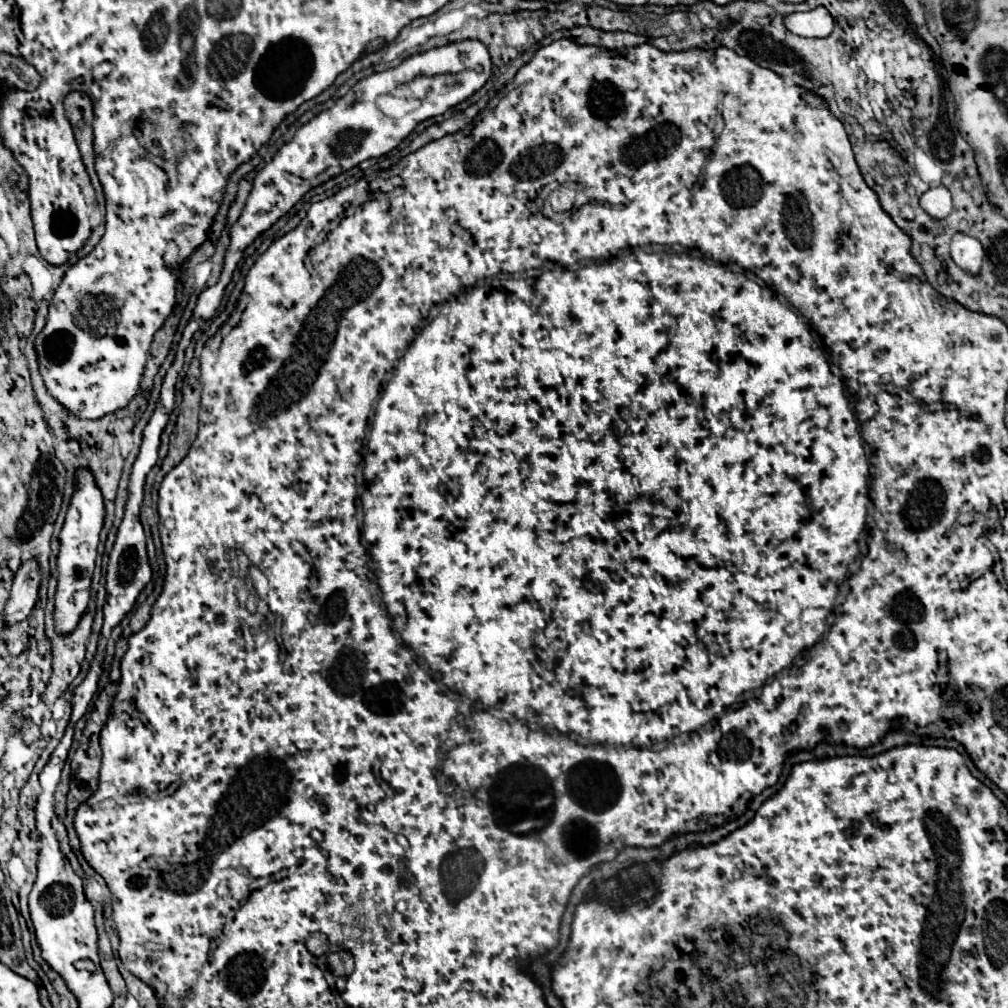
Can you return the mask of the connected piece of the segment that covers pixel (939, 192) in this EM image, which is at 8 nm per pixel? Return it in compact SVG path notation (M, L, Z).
M932 187L920 197L920 207L932 217L932 219L946 219L952 211L952 197L946 187Z

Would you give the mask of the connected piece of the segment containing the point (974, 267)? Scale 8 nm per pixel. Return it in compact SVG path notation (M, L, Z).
M956 233L950 242L950 256L959 267L976 275L984 259L984 248L982 243L978 243L978 239Z

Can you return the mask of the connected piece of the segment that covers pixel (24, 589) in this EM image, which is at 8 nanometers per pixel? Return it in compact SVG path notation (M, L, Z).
M30 557L30 559L22 561L22 567L16 571L16 577L14 577L12 595L4 609L6 625L14 625L30 615L30 611L38 599L40 581L42 581L42 575L40 575L38 559Z

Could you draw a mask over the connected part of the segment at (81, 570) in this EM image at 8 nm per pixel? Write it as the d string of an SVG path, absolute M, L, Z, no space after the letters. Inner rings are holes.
M88 469L76 473L76 493L70 501L66 521L60 533L60 555L58 555L58 587L56 587L56 631L70 633L78 619L82 617L90 601L90 579L96 563L98 535L104 521L104 503L102 493L94 483L94 477Z

